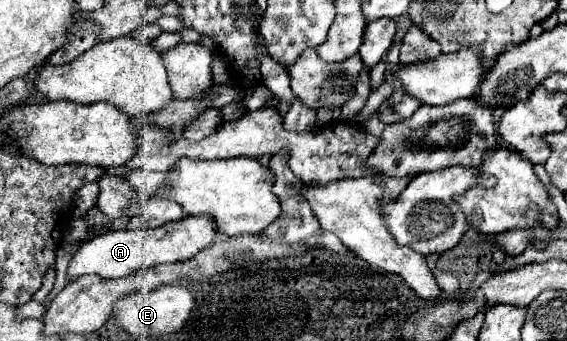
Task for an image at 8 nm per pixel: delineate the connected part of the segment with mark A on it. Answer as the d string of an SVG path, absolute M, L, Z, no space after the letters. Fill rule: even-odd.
M207 214L185 216L177 222L167 222L157 228L143 228L143 230L121 230L121 232L107 232L91 238L89 242L81 244L77 254L73 256L67 278L73 280L85 274L97 274L101 278L123 278L137 270L159 266L159 264L173 264L193 258L205 246L211 246L217 238L217 224L207 218Z

